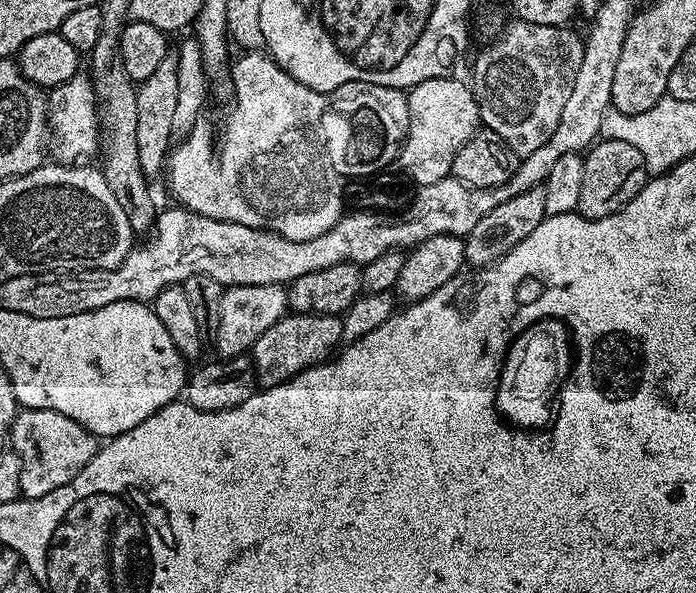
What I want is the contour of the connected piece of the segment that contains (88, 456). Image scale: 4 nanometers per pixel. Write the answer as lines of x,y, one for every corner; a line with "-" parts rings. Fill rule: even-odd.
26,408
17,411
12,420
10,437
12,436
11,451
22,458
22,486
20,495
26,500
37,500
58,486
66,486
94,458
98,450
98,437
86,430
74,418
66,418
66,414
58,414
58,410
42,410
41,408

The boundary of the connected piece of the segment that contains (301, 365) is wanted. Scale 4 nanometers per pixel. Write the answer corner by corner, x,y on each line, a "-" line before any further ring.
285,314
280,317
250,350
252,366
261,389
285,384
299,372
305,372
316,364
323,364
341,347
342,319
330,314

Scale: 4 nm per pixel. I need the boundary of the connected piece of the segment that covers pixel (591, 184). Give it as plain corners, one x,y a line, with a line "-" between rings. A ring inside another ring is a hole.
597,139
591,148
583,153
582,190
578,197
576,211
581,216
597,220
622,210
648,183
646,158
630,142

